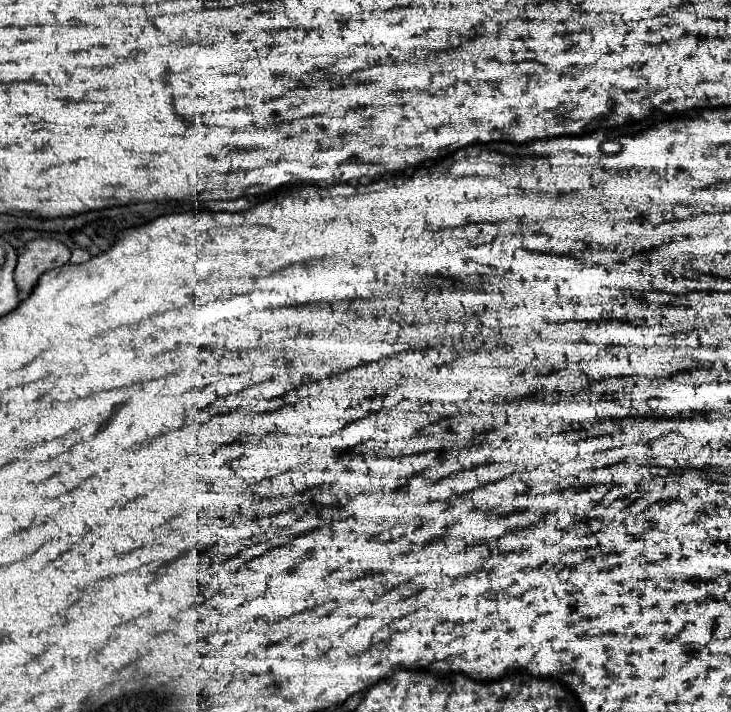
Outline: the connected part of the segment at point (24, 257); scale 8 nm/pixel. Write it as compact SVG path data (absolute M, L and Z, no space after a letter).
M53 238L31 240L25 246L25 252L19 254L19 264L15 268L15 282L21 300L25 300L33 292L43 272L65 266L69 258L71 258L71 250Z

